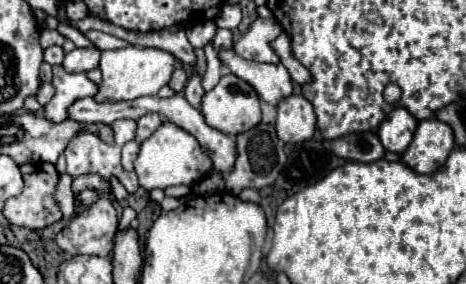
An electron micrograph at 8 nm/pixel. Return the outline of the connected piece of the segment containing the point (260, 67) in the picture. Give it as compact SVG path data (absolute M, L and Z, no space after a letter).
M216 29L214 39L210 41L218 53L222 65L226 65L236 77L254 87L258 97L270 105L278 105L284 97L292 95L292 79L282 63L266 65L242 59L232 49L232 31Z

